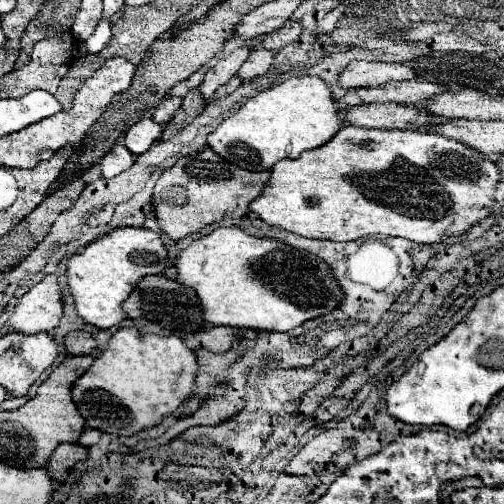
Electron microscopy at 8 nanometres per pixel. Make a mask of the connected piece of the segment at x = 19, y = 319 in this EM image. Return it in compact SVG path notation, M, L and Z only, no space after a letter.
M45 275L15 305L7 327L25 335L53 331L61 319L61 289L55 275Z

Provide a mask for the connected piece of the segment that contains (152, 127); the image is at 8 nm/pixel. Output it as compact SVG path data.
M145 117L137 121L125 135L125 145L133 155L145 153L157 139L161 137L161 125L157 125L153 119Z

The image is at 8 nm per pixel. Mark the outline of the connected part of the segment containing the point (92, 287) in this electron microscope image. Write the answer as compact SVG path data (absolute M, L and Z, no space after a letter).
M117 227L109 231L67 261L67 291L75 299L75 313L99 329L119 325L127 317L121 303L135 289L137 281L145 275L161 275L169 265L159 233L145 227Z

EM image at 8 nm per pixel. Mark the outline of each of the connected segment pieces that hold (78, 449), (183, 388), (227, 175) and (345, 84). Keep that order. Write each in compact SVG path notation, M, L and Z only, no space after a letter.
M61 443L55 451L53 457L49 459L49 465L45 467L47 473L51 475L53 481L63 481L67 477L67 471L79 461L87 457L87 449L81 445L69 445L69 443Z
M121 327L121 329L109 339L107 347L101 349L101 353L99 353L99 357L93 361L91 369L85 371L85 373L73 383L73 387L71 387L71 395L73 395L73 401L75 401L77 409L79 409L79 413L83 415L83 419L85 419L85 423L87 423L89 427L99 429L99 431L105 431L105 433L109 433L109 435L117 435L117 437L121 437L121 435L131 435L131 433L137 433L139 429L151 427L151 425L159 423L163 415L175 411L175 409L179 407L179 403L181 403L183 399L187 399L187 397L193 393L193 379L195 379L195 373L197 373L195 353L193 353L189 347L185 347L185 343L183 343L179 337L175 337L175 335L155 335L155 333L145 333L145 335L143 335L143 333L137 333L135 327Z
M209 147L195 155L181 157L171 169L165 169L155 183L153 209L157 225L169 239L183 239L225 217L243 217L249 213L249 203L261 195L269 177L269 171L247 171L223 161Z
M351 61L339 73L339 85L343 89L385 85L389 81L407 81L415 79L413 69L401 63L377 63L377 61Z

